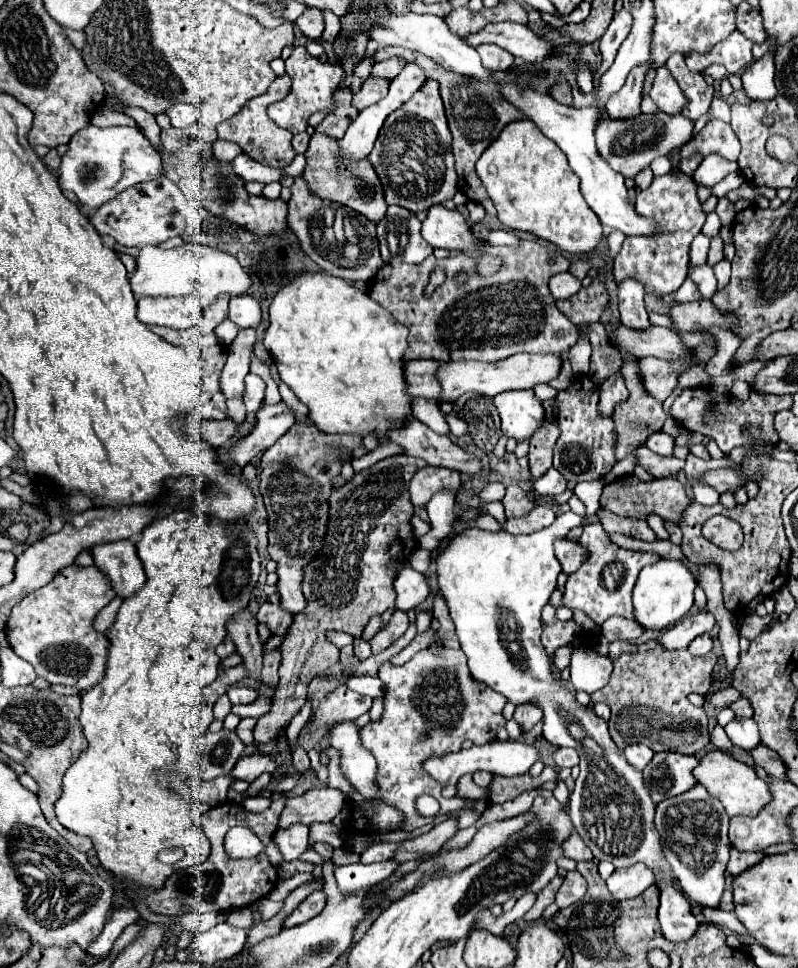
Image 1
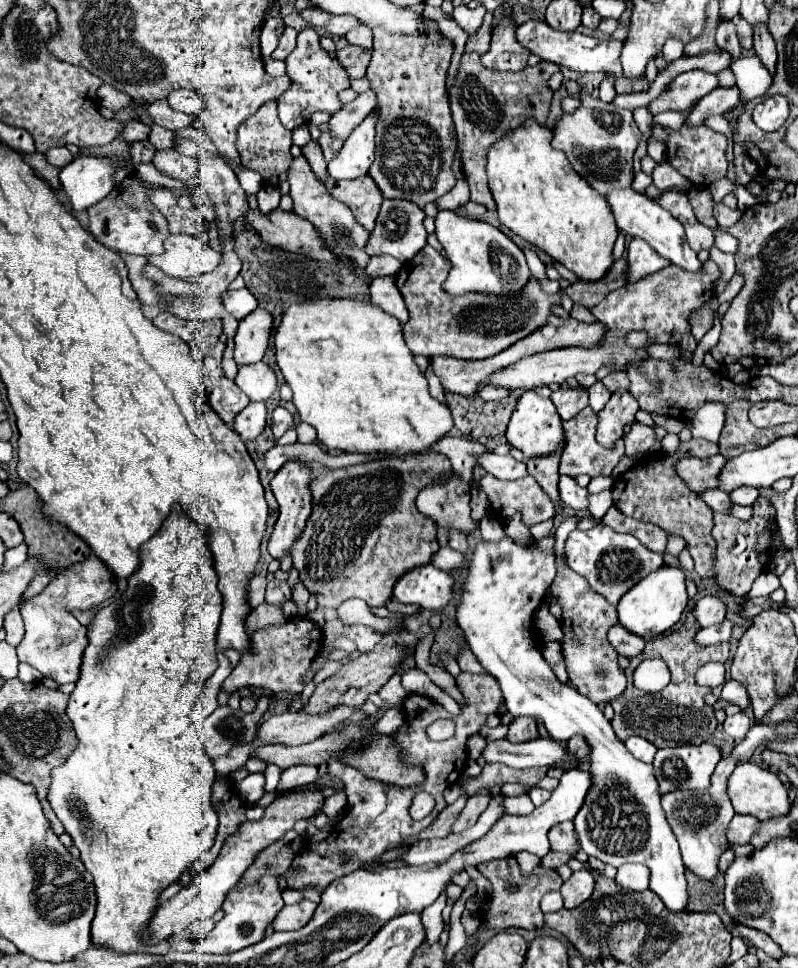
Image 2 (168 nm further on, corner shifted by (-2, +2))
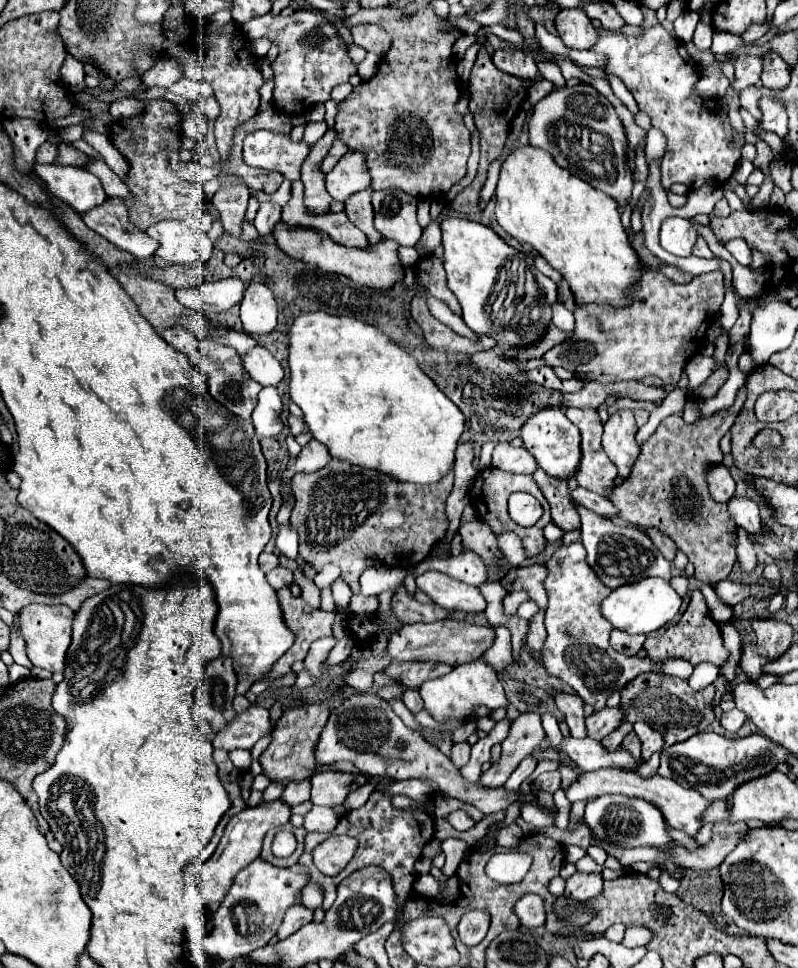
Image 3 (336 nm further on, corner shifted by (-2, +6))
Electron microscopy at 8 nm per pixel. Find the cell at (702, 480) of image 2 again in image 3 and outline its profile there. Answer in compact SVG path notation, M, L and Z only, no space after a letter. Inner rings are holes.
M716 464L716 468L708 468L708 488L716 502L728 502L734 496L734 478L724 464Z

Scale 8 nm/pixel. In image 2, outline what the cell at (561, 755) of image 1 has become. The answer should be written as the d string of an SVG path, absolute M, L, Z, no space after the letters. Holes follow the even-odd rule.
M574 736L574 738L570 738L570 740L566 742L566 746L568 746L568 750L570 750L572 754L580 756L582 760L586 760L586 758L590 756L590 746L588 746L588 742L586 742L582 736Z

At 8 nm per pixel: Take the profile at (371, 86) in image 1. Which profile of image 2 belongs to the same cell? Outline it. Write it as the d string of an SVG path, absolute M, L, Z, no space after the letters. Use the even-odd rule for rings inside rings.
M372 90L358 94L358 98L354 102L342 106L332 116L332 120L328 122L330 136L346 140L352 134L352 130L374 110L374 106L376 106L376 94Z

